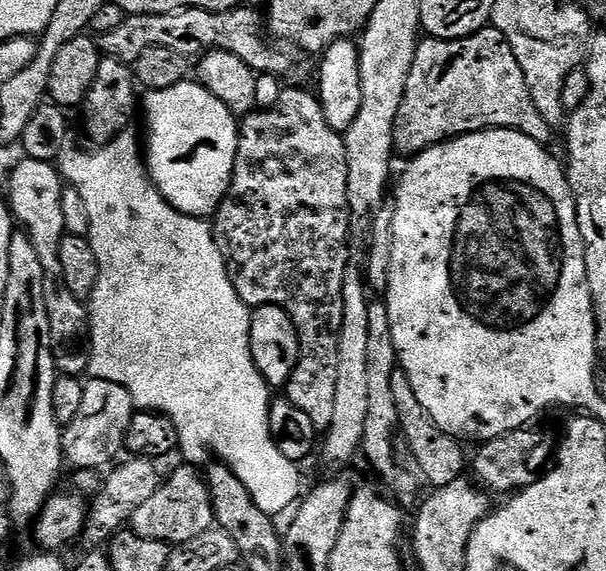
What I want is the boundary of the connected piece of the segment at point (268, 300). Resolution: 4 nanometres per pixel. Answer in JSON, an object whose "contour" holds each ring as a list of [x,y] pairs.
{"contour":[[[287,89],[268,109],[262,107],[246,114],[239,125],[239,146],[237,147],[237,159],[231,176],[231,186],[227,194],[223,196],[223,202],[213,214],[213,228],[215,242],[225,259],[225,267],[233,287],[238,289],[239,297],[248,307],[256,303],[279,305],[290,315],[295,324],[295,330],[299,336],[299,358],[293,367],[293,375],[287,380],[285,386],[286,400],[293,403],[305,415],[309,415],[313,427],[320,431],[327,430],[333,423],[333,402],[337,396],[337,355],[339,354],[339,332],[341,331],[341,319],[343,318],[343,288],[345,287],[345,275],[349,268],[347,262],[347,236],[352,236],[351,208],[349,207],[349,167],[347,166],[347,142],[341,133],[334,130],[326,122],[326,116],[320,105],[320,98],[313,92],[306,93],[303,89]]]}

